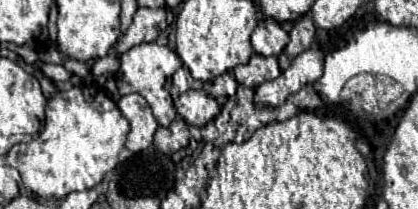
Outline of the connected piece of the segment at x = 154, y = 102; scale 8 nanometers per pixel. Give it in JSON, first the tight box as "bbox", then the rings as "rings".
{"bbox":[115,42,183,126],"rings":[[[155,42],[153,44],[133,46],[131,50],[127,50],[121,56],[121,66],[119,66],[117,74],[115,74],[117,90],[119,90],[121,96],[131,94],[131,92],[141,94],[149,102],[155,120],[161,126],[169,126],[169,122],[173,122],[173,118],[177,116],[175,106],[173,106],[173,98],[169,94],[169,87],[171,86],[173,72],[179,70],[181,66],[183,64],[181,64],[179,56],[171,48],[167,48],[167,46],[159,46]]]}

